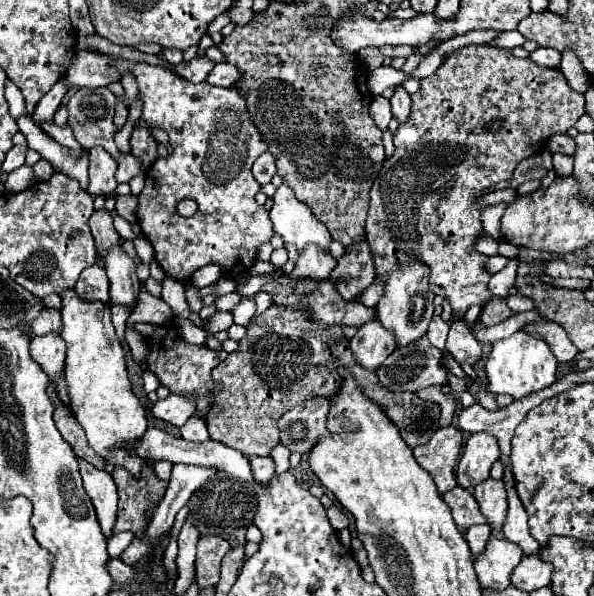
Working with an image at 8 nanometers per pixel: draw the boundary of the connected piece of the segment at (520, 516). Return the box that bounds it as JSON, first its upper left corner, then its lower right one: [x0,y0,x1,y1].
[503,464,541,556]

